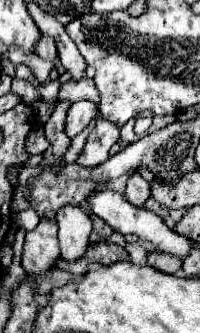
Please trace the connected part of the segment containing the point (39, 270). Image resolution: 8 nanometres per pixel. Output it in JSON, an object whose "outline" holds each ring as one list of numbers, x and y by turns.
{"outline":[[40,220,40,224,32,232,26,232,22,266,28,274,46,274,48,270,54,268,58,258,60,250,58,250,56,222]]}

